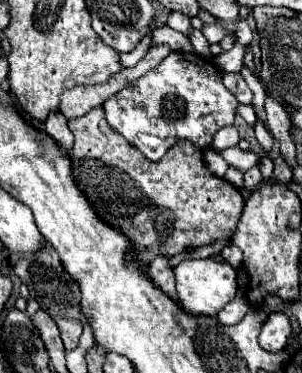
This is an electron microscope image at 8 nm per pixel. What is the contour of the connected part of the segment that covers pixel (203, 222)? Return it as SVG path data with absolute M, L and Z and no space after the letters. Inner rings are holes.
M94 108L82 118L68 120L68 126L74 134L74 148L70 158L74 160L74 178L78 180L78 186L94 202L96 212L106 222L110 222L114 228L122 228L122 232L134 240L142 264L148 264L154 260L154 256L160 254L176 256L186 248L200 248L232 238L244 208L242 192L228 180L212 176L206 170L202 152L198 152L198 148L192 144L176 144L162 160L150 162L114 128L108 126L102 108Z

